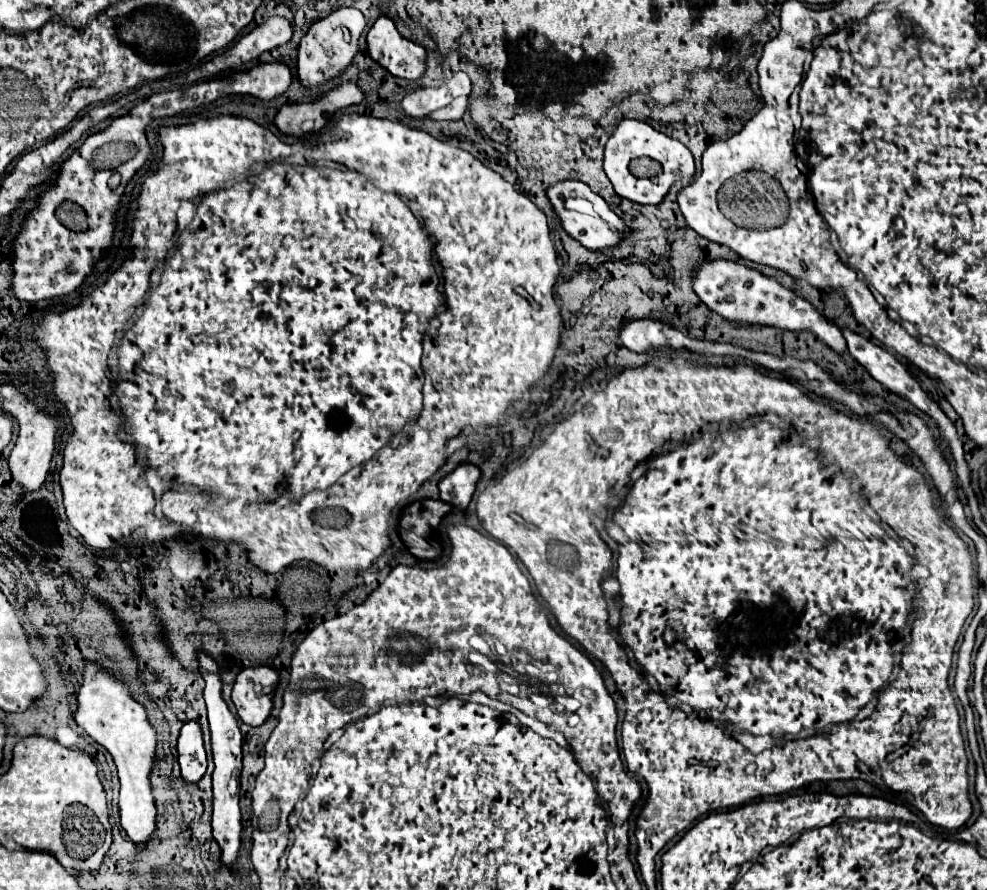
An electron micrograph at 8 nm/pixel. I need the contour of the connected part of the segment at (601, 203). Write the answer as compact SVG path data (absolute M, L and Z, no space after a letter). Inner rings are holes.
M577 180L557 182L557 184L549 186L547 196L549 196L549 200L555 208L555 214L559 216L559 222L565 228L565 232L589 250L601 250L605 246L617 246L621 242L623 234L627 232L627 226L609 208L609 204L583 182L577 182Z

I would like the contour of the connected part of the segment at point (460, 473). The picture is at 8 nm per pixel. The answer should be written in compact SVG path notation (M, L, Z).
M459 464L451 474L441 478L441 482L439 482L441 500L465 510L475 492L475 484L479 482L479 476L481 476L481 472L477 466Z

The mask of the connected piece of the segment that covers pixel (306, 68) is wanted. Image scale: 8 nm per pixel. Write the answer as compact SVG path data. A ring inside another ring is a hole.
M341 8L341 10L335 10L333 14L329 14L327 18L315 22L299 44L299 60L297 60L299 82L305 88L311 88L311 86L321 86L321 84L333 80L335 76L343 74L345 68L353 62L355 54L359 52L359 38L363 34L365 26L367 26L367 20L357 8ZM345 30L351 36L349 40L345 40Z

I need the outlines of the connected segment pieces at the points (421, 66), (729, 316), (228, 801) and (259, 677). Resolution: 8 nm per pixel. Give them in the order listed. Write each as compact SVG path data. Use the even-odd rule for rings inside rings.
M379 16L367 34L369 56L395 78L417 82L427 68L427 52L421 44L403 38L387 16Z
M703 260L701 264L697 264L691 276L693 276L693 292L701 298L701 302L705 302L713 312L721 314L725 320L765 324L781 330L811 330L837 354L843 354L847 350L845 338L841 336L839 328L823 314L819 314L811 306L811 302L807 302L805 298L797 296L793 290L785 288L777 280L763 276L761 272L749 266L731 260Z
M197 650L199 674L205 680L205 702L211 726L211 744L213 744L213 838L221 846L221 860L233 866L241 844L241 812L239 812L239 774L241 774L241 744L243 736L237 724L237 718L231 714L227 702L221 696L221 674L217 662L205 652Z
M273 666L245 668L233 686L233 704L237 716L249 726L261 726L273 708L273 694L265 688L279 680L279 672Z

